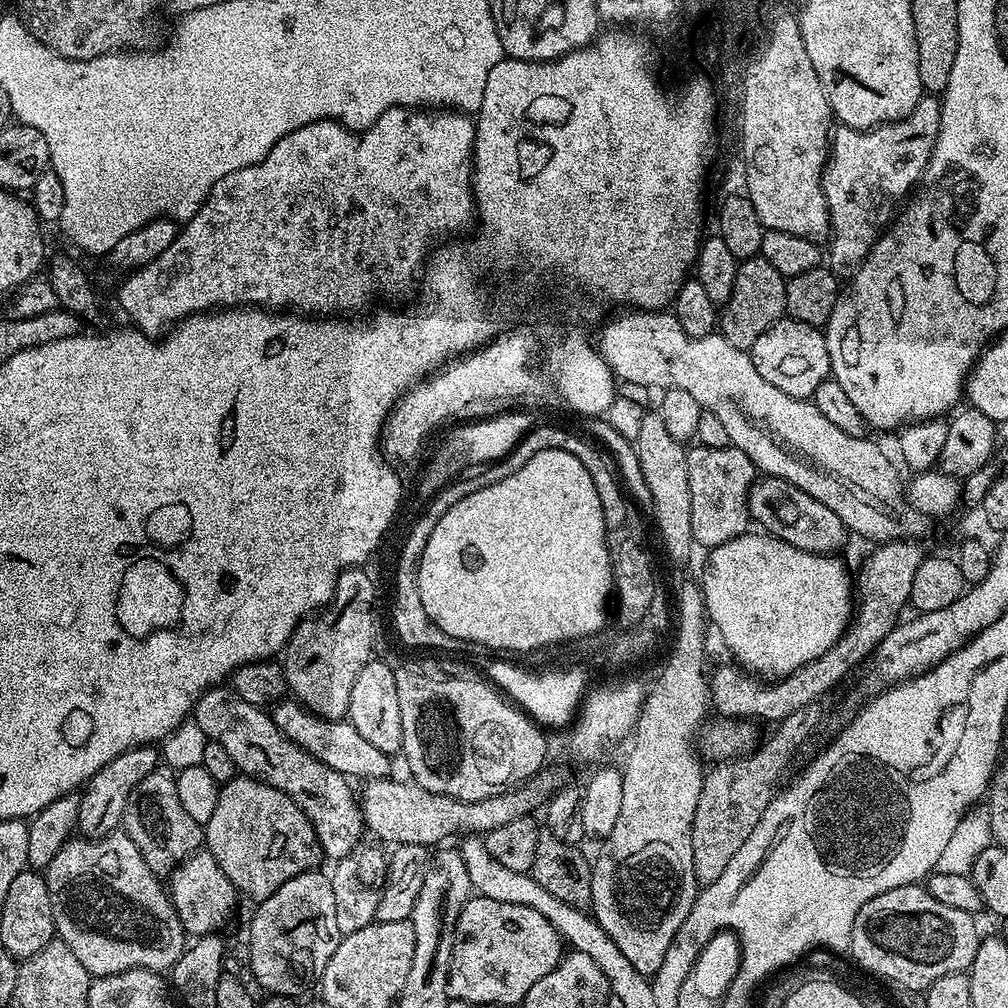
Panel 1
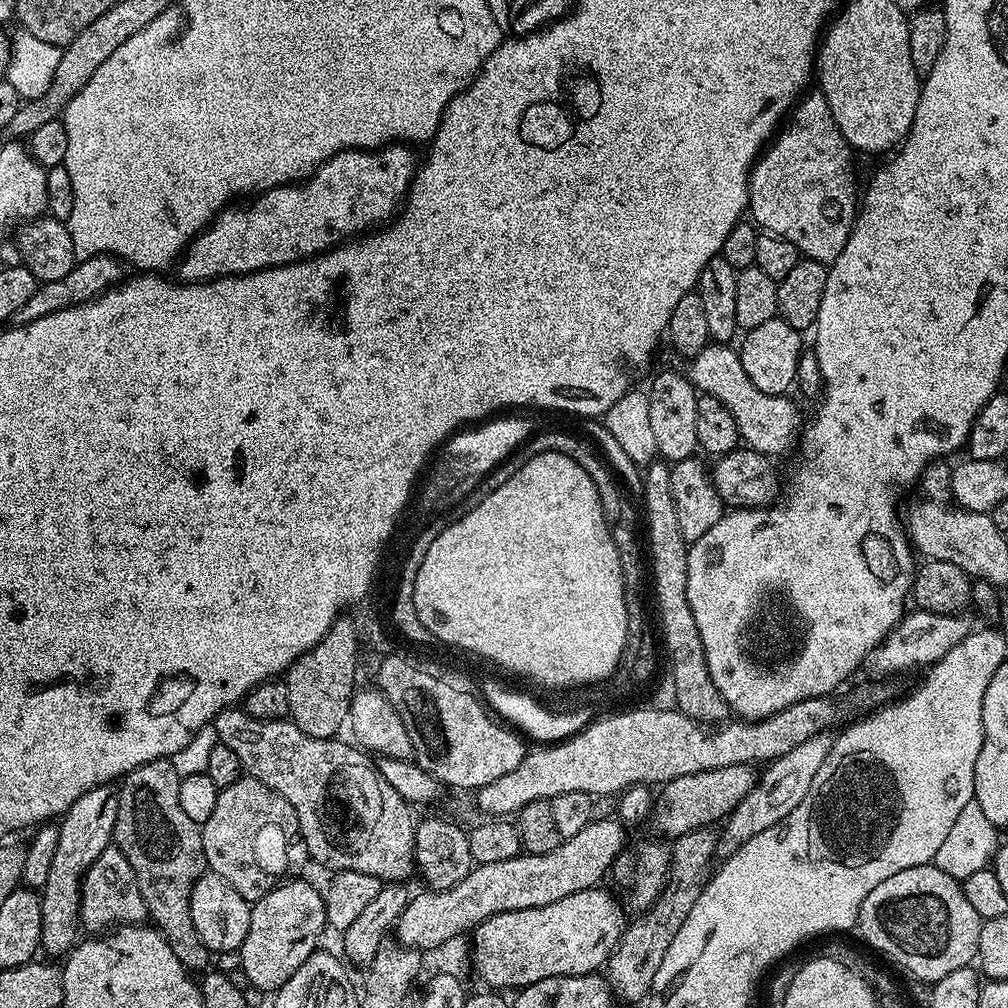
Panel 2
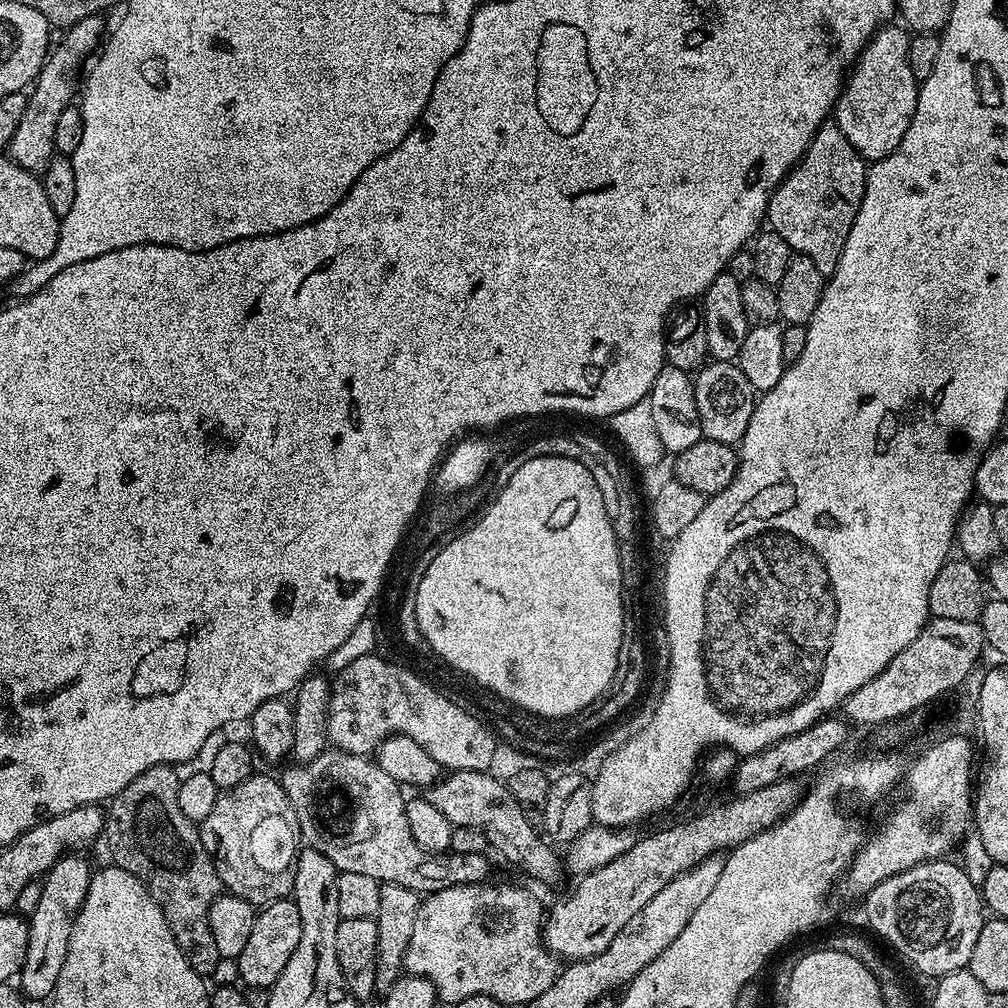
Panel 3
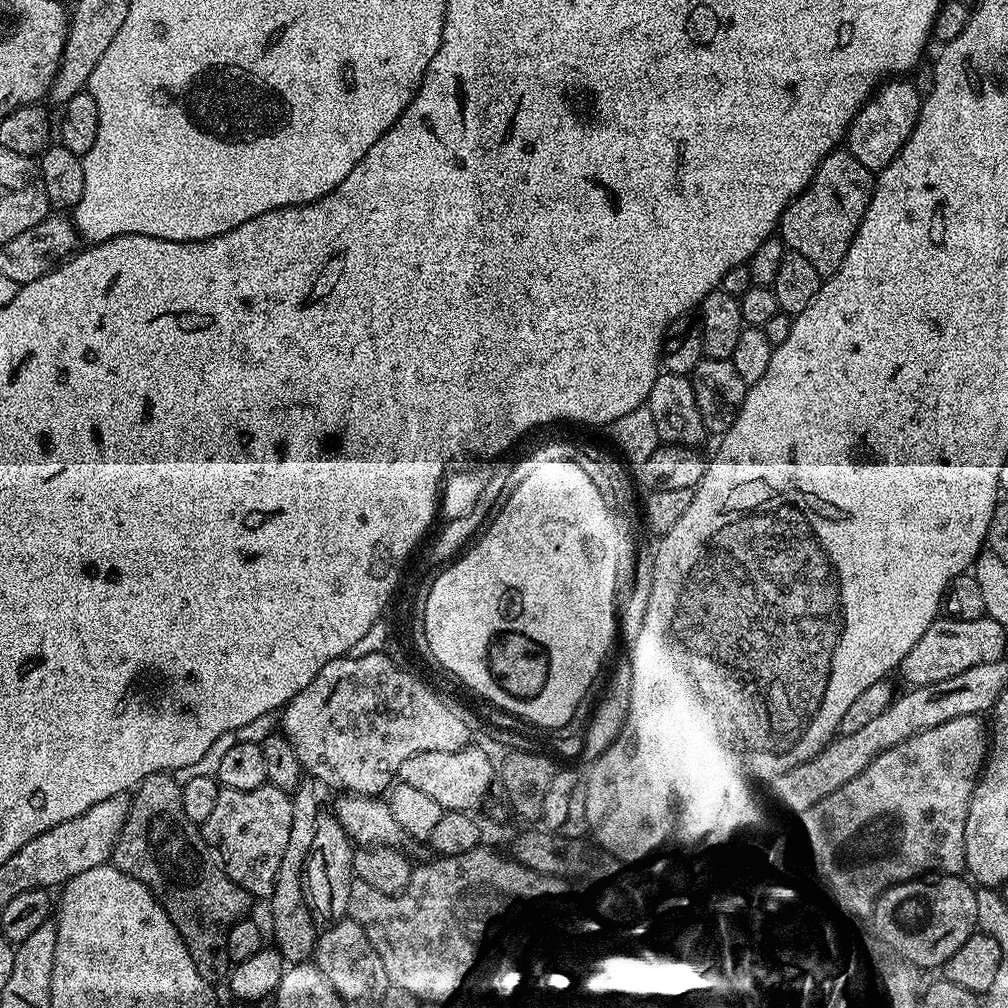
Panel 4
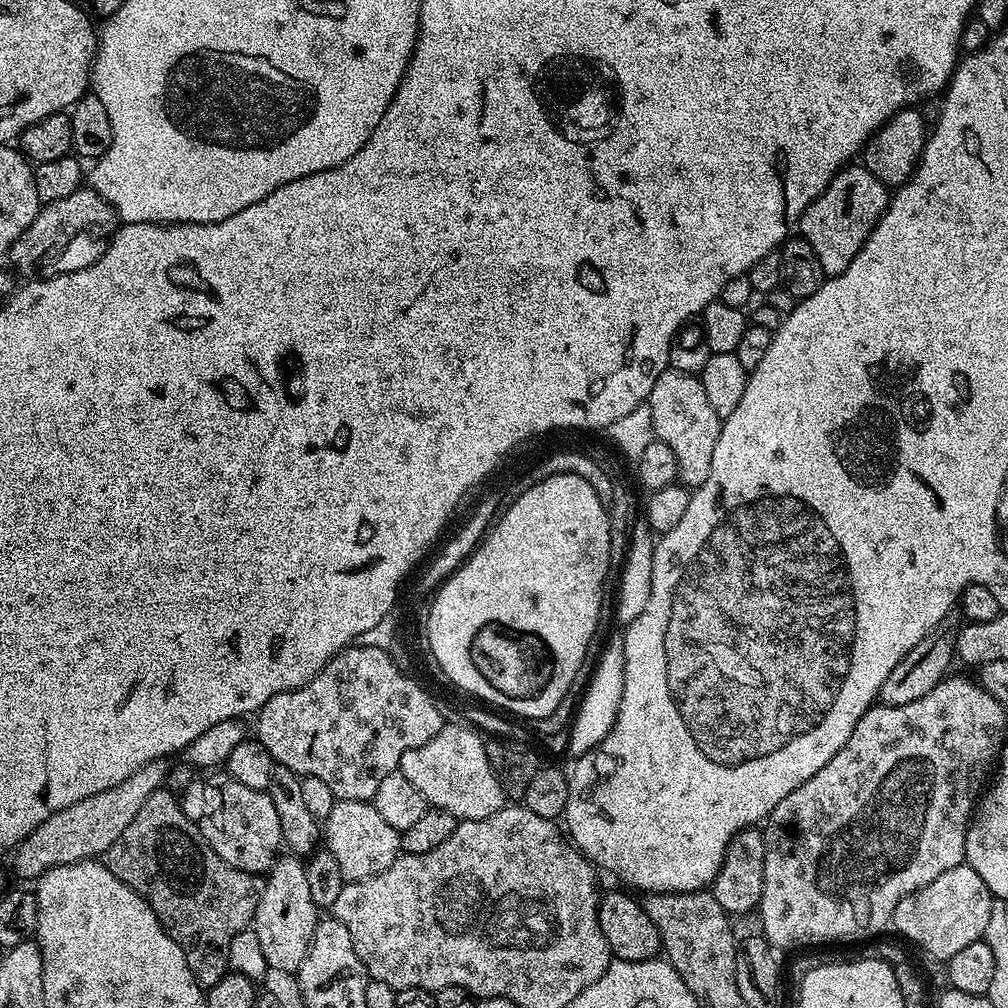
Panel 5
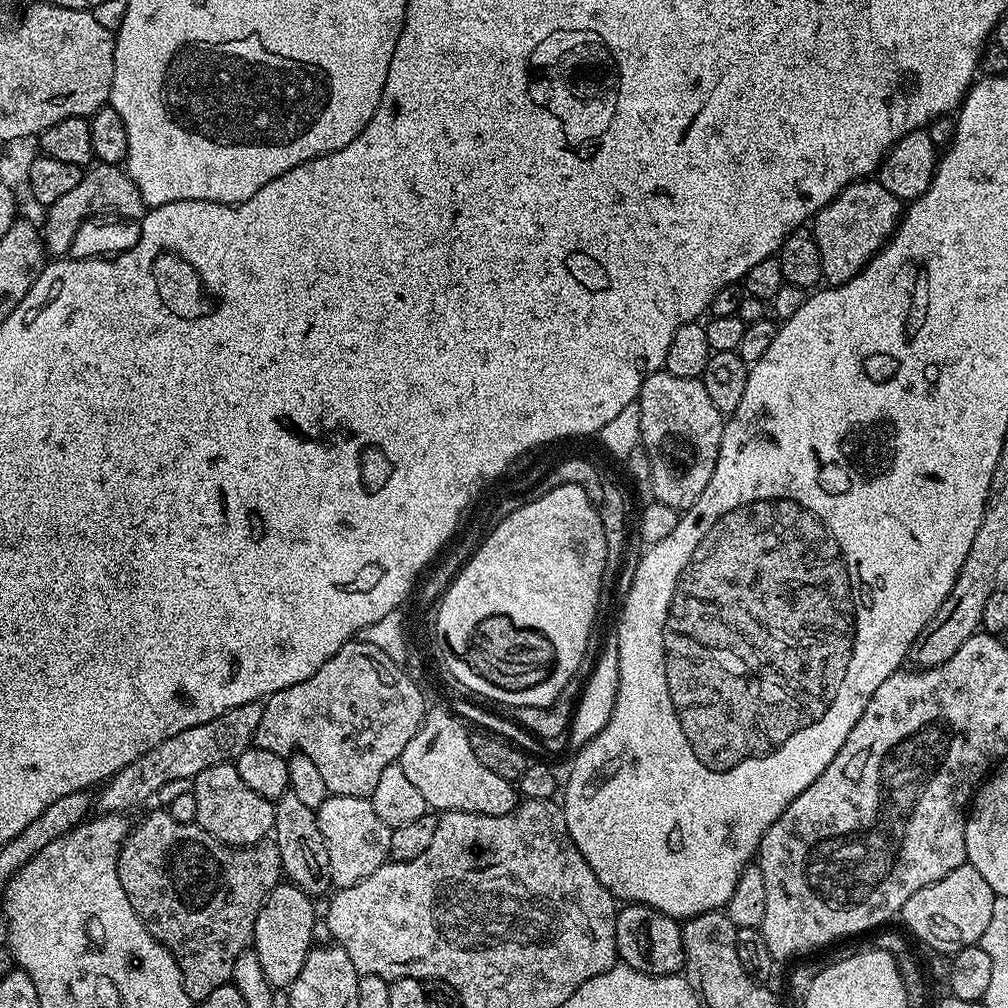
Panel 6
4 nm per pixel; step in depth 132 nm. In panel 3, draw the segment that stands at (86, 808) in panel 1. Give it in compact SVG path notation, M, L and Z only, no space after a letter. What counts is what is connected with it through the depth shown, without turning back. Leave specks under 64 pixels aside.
M83 855L61 856L40 880L42 895L32 915L27 917L26 962L22 962L22 970L18 977L18 987L29 1001L47 1001L56 988L58 974L62 974L62 962L66 962L66 950L70 946L72 921L80 913L86 890L92 881L93 869L88 868L87 862L80 856Z

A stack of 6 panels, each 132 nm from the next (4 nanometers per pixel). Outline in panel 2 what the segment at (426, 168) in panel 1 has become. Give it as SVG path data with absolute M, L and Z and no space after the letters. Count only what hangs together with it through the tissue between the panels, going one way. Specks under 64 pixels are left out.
M393 142L391 144L385 144L383 148L373 148L371 150L352 148L349 152L339 152L329 158L325 164L321 164L311 176L299 182L279 184L277 188L271 188L270 190L259 193L255 198L249 199L247 203L245 203L249 203L245 208L236 208L237 206L225 208L224 211L219 212L216 219L213 220L207 228L203 228L200 233L188 243L188 247L184 249L178 260L178 265L180 264L179 279L184 282L216 280L220 276L241 276L247 272L257 272L263 268L280 268L284 264L295 264L298 260L306 260L309 256L326 252L328 249L334 248L336 245L342 244L346 240L353 239L357 234L367 233L369 230L375 229L377 226L391 221L393 217L397 215L398 209L403 205L408 195L408 188L412 184L412 178L418 171L418 156L416 160L416 156L411 150L413 151L407 143Z

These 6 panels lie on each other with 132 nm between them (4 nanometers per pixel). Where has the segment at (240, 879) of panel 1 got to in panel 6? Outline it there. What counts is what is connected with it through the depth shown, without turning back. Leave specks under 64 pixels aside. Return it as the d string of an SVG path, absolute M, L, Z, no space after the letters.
M235 763L215 764L202 770L202 774L192 780L191 792L194 802L198 802L196 823L223 844L229 844L231 848L248 848L273 835L275 803L254 794L254 790L242 782Z

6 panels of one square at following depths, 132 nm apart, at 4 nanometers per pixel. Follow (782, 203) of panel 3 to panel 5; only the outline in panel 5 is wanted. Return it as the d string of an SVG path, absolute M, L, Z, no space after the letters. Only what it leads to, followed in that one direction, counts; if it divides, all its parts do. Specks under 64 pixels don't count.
M845 166L826 186L826 190L818 198L806 206L804 213L798 218L799 235L810 246L814 246L814 254L818 254L818 262L822 262L825 277L837 276L854 262L854 254L862 250L874 226L884 217L888 210L890 189L870 170L863 166Z

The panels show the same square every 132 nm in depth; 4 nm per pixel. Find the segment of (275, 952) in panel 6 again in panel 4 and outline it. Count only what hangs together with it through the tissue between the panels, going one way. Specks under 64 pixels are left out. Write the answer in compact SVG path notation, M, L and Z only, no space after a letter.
M301 779L291 793L292 817L290 818L290 836L286 838L286 848L282 850L282 860L278 866L276 881L270 897L272 903L272 936L274 947L288 962L304 962L313 955L316 938L314 918L304 899L304 863L307 851L314 837L315 820L318 815L316 808L317 785L311 779Z

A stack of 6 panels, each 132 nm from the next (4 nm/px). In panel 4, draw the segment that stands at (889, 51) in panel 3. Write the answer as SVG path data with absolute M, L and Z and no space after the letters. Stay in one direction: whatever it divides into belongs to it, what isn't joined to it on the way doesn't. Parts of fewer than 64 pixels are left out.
M892 78L881 84L852 119L846 137L846 151L854 154L854 158L858 158L858 162L862 162L862 166L869 170L885 168L902 150L902 146L916 129L920 120L921 103L921 89L911 79Z

